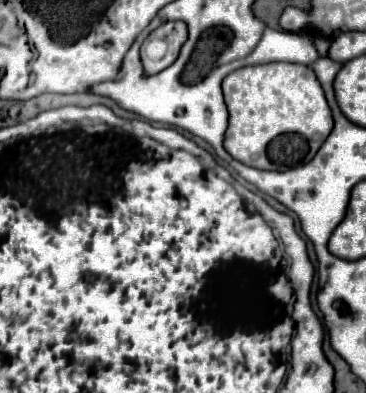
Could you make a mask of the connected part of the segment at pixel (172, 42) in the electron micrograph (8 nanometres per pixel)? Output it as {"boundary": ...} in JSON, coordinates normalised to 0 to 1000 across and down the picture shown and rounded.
{"boundary":[[[448,56],[393,102],[383,122],[393,178],[404,188],[426,188],[459,173],[486,148],[503,102],[508,102],[503,56]]]}

